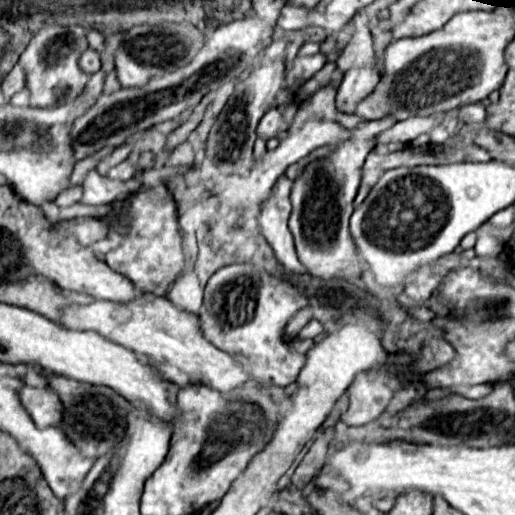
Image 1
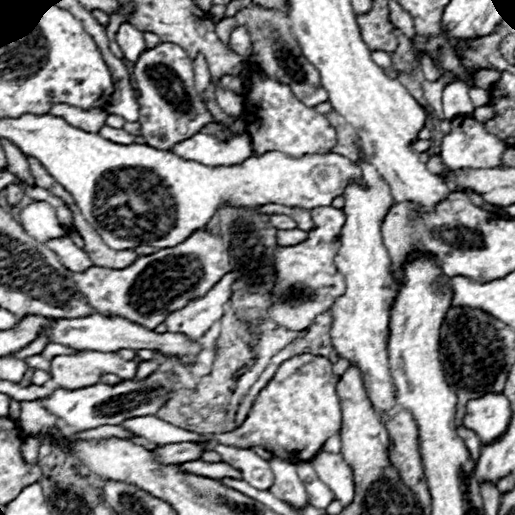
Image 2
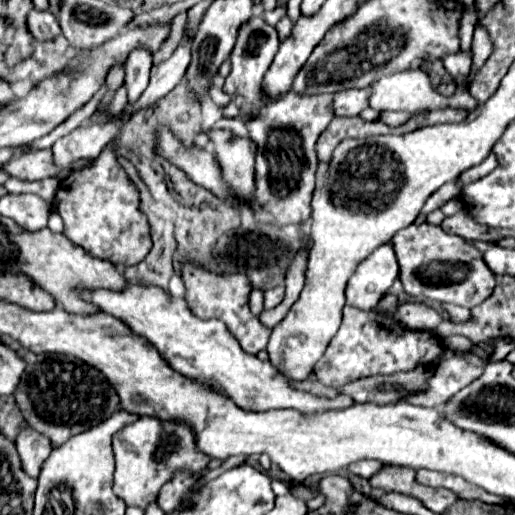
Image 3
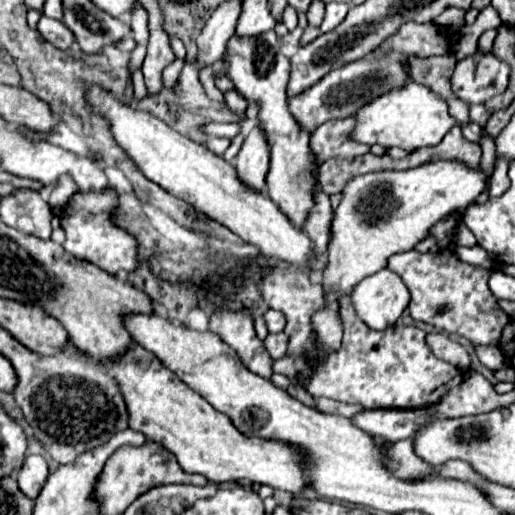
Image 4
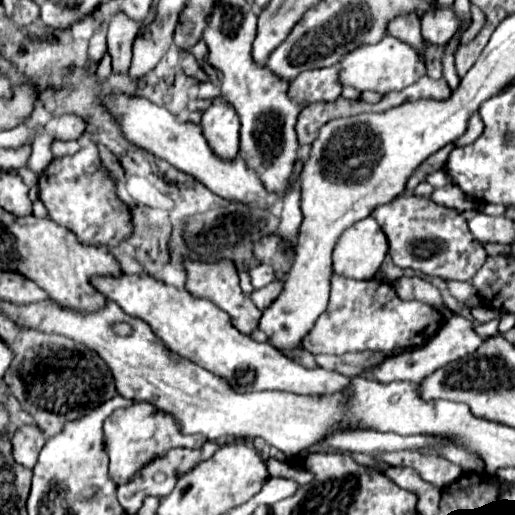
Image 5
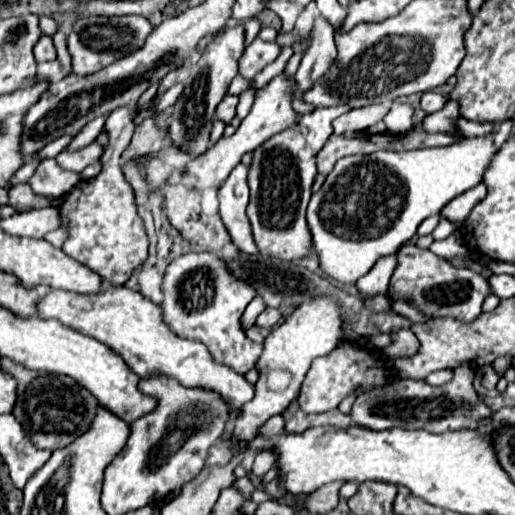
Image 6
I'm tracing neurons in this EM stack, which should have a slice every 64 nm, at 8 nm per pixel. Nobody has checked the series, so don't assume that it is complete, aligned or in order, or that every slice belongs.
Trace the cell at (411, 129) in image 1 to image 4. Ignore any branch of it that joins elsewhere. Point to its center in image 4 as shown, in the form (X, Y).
(329, 141)

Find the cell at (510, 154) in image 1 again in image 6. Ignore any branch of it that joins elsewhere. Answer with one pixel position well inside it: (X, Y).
(444, 121)

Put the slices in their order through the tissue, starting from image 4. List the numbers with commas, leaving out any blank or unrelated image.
4, 5, 3, 2, 6, 1

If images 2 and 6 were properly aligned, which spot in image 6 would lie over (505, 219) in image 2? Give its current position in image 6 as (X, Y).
(149, 506)

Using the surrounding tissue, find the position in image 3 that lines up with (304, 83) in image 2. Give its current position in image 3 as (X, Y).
(382, 388)

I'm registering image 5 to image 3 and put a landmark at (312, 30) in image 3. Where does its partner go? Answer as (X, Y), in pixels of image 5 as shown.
(292, 7)

